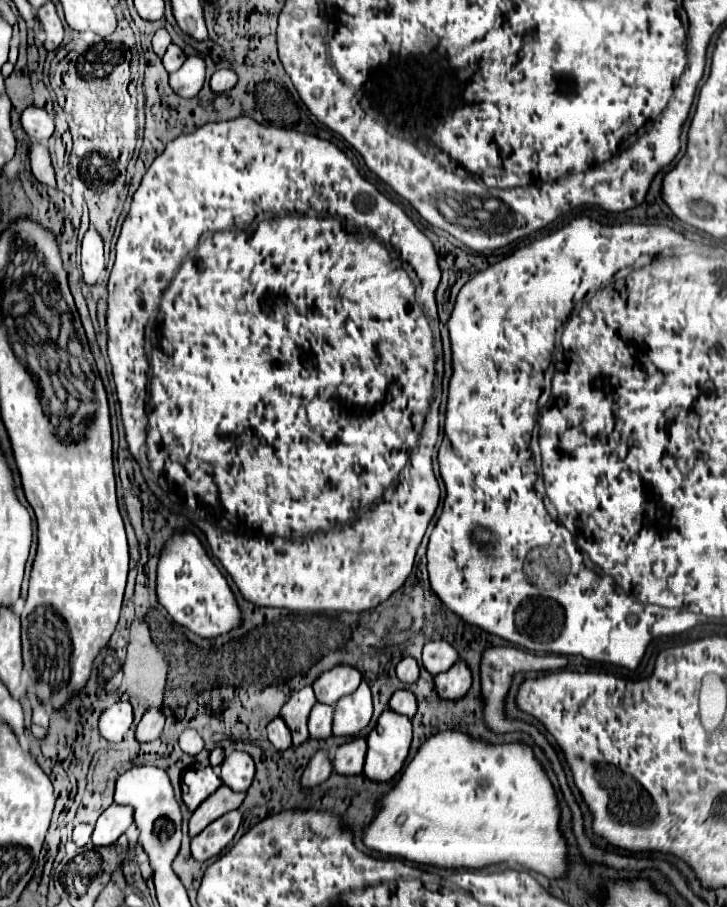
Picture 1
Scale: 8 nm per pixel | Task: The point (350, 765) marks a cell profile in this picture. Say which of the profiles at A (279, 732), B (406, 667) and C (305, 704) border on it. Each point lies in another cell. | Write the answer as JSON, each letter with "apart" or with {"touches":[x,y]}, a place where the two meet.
{"A":"apart","B":"apart","C":"apart"}

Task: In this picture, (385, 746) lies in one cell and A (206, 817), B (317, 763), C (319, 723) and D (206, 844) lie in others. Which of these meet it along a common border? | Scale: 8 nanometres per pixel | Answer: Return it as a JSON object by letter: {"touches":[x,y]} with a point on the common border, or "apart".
{"A":"apart","B":"apart","C":"apart","D":"apart"}

